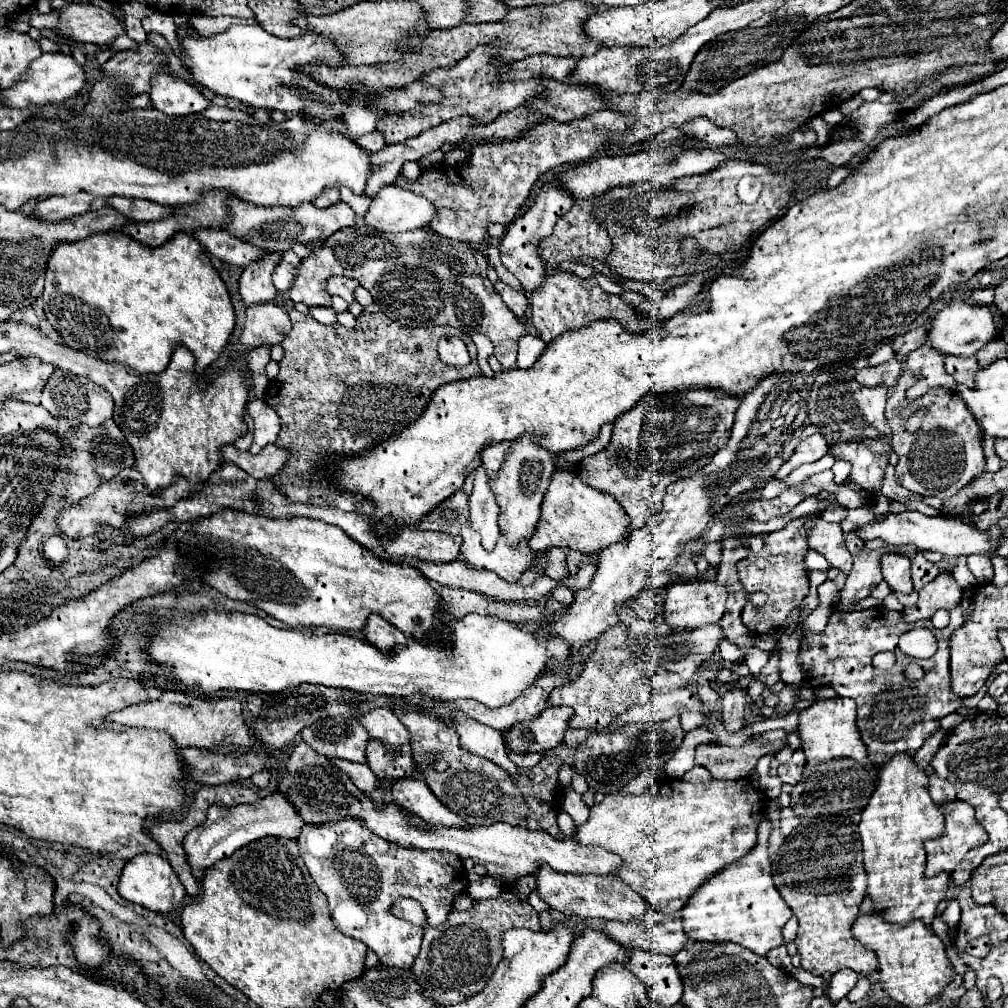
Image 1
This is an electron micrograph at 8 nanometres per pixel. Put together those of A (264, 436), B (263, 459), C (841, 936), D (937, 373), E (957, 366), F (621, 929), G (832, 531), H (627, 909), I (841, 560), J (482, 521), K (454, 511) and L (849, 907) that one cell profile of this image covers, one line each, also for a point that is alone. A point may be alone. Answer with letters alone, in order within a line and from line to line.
A
B
C L
D
E
F
G I
H
J
K

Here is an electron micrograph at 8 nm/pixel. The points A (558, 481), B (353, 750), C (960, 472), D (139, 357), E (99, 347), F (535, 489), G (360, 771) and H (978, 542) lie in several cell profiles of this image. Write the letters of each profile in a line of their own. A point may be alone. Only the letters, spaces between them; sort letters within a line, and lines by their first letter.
A
B
C
D E
F
G
H

